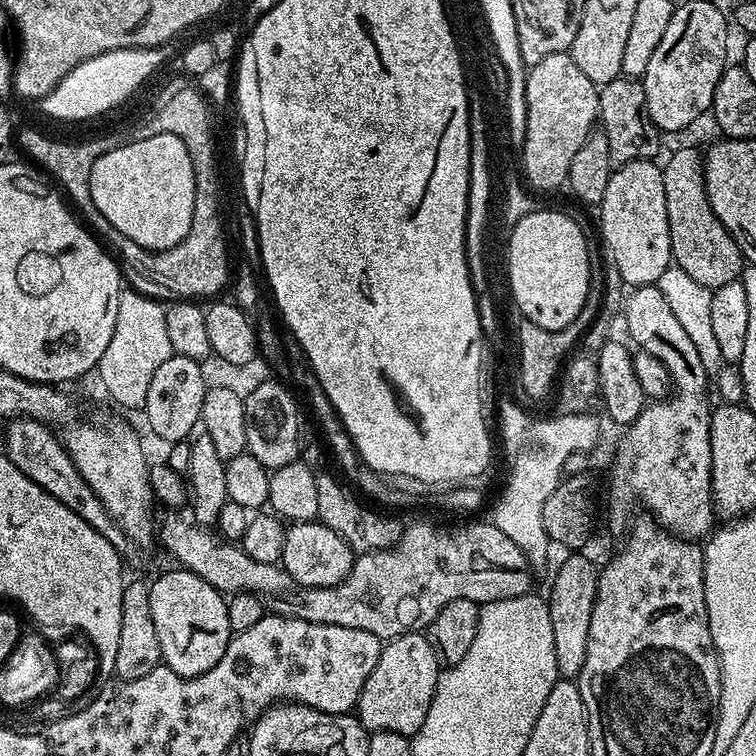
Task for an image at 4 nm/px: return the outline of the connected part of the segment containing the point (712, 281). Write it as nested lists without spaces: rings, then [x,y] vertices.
[[[680,148],[670,153],[668,161],[662,164],[662,186],[666,189],[666,222],[675,267],[686,270],[694,282],[713,290],[726,286],[726,282],[741,279],[746,261],[710,206],[704,185],[701,149]]]

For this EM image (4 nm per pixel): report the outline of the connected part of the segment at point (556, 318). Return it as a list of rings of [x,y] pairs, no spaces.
[[[528,212],[513,226],[512,233],[508,236],[508,284],[512,287],[512,300],[520,307],[521,313],[519,315],[523,319],[534,322],[535,326],[540,326],[543,330],[562,330],[566,326],[570,326],[570,322],[574,322],[574,318],[578,318],[578,314],[588,297],[588,283],[593,270],[594,264],[592,264],[591,258],[588,257],[588,240],[584,237],[579,222],[571,220],[564,212]]]

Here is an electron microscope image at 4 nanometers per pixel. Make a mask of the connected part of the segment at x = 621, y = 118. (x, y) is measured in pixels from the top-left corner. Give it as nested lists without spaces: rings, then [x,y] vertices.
[[[623,74],[611,80],[599,89],[600,115],[599,127],[606,134],[606,142],[610,146],[610,162],[613,169],[626,166],[639,160],[656,160],[660,152],[662,133],[650,122],[646,110],[646,94],[643,83],[639,79],[629,78]]]

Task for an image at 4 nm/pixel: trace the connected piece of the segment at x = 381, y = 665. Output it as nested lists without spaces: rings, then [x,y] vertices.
[[[424,632],[402,634],[387,641],[354,709],[362,727],[370,734],[393,732],[409,738],[415,736],[422,722],[426,722],[426,714],[430,714],[430,702],[441,671],[442,661],[436,647]]]

